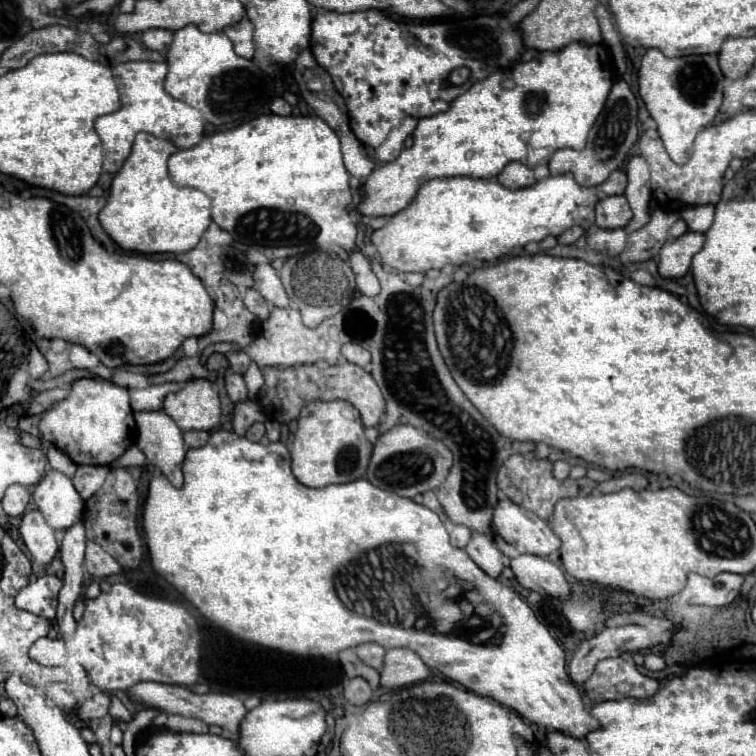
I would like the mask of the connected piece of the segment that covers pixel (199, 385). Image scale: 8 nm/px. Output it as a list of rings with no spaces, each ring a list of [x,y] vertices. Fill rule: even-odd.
[[[208,378],[188,380],[178,392],[164,398],[162,410],[184,430],[212,430],[221,420],[218,392]]]

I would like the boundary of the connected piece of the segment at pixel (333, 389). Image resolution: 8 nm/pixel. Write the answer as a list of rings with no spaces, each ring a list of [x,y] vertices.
[[[344,362],[342,366],[328,366],[326,370],[320,370],[316,364],[302,364],[302,366],[290,366],[290,368],[264,368],[262,370],[266,384],[264,392],[266,398],[282,412],[284,420],[296,420],[300,414],[300,408],[312,400],[346,400],[358,408],[362,414],[362,422],[366,428],[376,426],[384,416],[384,398],[376,384],[376,380],[366,372],[364,368]]]

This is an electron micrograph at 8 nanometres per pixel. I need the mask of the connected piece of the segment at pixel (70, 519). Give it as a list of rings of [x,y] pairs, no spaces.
[[[48,470],[44,474],[36,484],[32,498],[54,530],[66,530],[82,516],[82,498],[72,486],[72,480],[58,470]]]

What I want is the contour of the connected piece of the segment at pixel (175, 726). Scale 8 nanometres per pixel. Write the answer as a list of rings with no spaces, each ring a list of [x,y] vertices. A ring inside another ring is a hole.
[[[160,712],[154,718],[154,726],[168,728],[172,732],[194,732],[194,734],[208,732],[208,724],[198,718],[186,718],[180,714],[166,714],[166,712]]]

